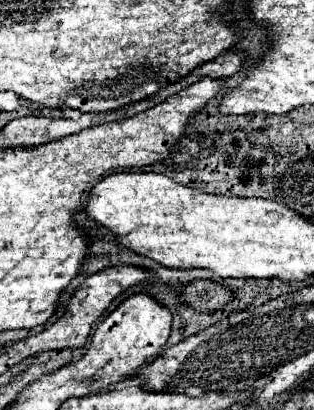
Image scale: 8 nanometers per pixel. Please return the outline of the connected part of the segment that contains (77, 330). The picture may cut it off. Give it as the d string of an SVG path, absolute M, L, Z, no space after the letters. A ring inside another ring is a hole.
M117 265L117 267L107 267L95 275L91 275L69 299L65 315L55 321L51 327L47 327L43 333L35 335L33 341L21 341L23 345L23 355L33 355L37 351L49 351L49 349L79 349L85 345L89 331L93 323L107 311L107 307L121 295L121 291L127 291L139 283L145 283L153 277L153 271L143 269L143 267L133 267L133 265Z

